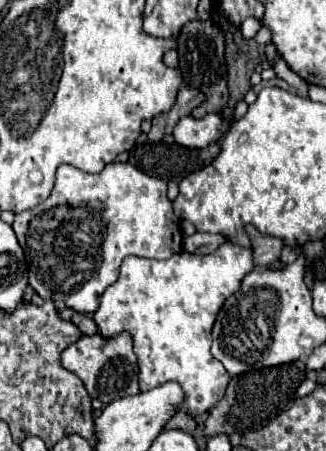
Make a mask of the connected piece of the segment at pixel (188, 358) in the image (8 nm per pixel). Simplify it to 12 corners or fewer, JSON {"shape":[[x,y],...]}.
{"shape":[[250,249],[128,255],[92,315],[132,335],[140,391],[176,381],[210,411],[230,375],[210,353]]}

